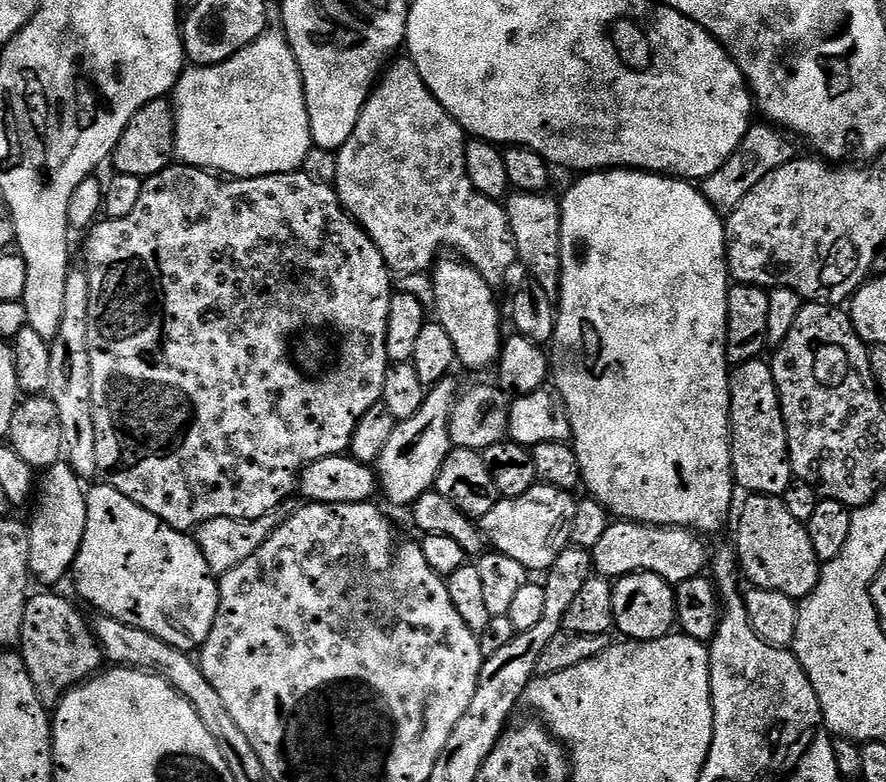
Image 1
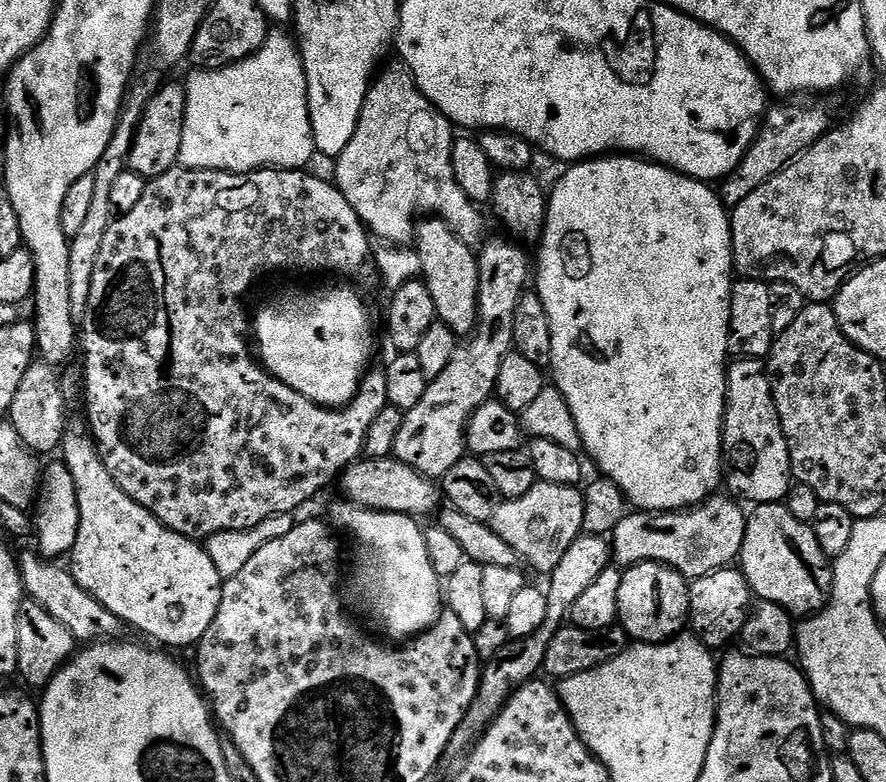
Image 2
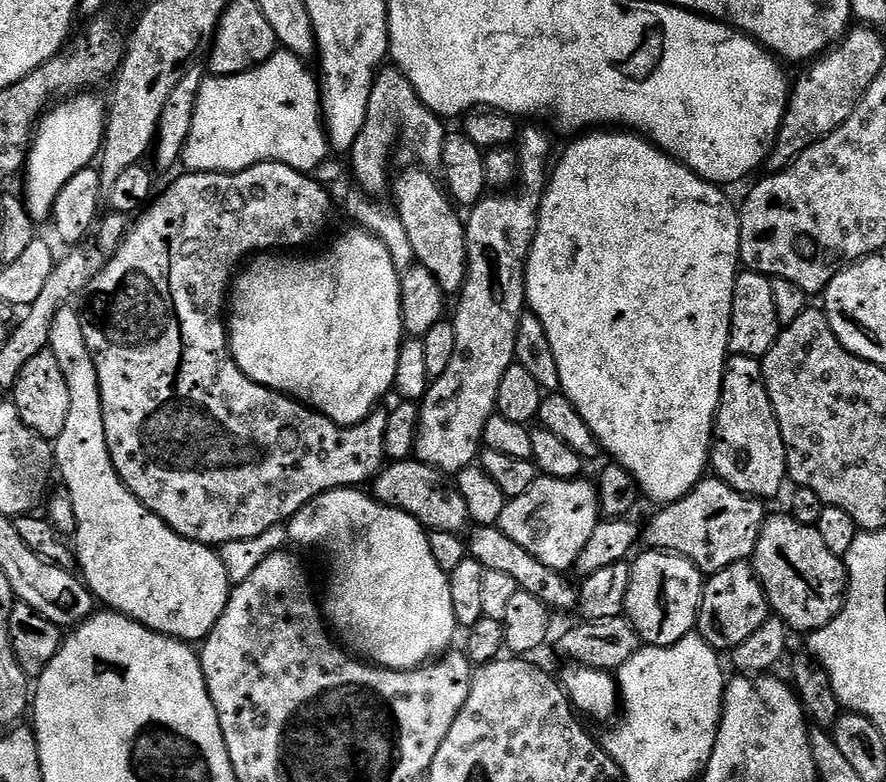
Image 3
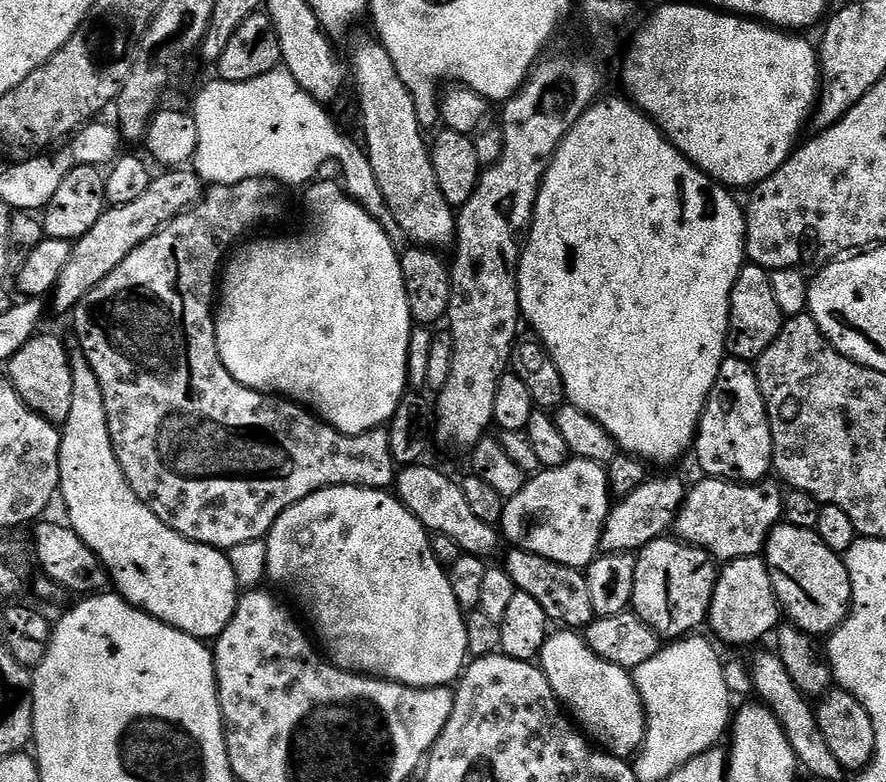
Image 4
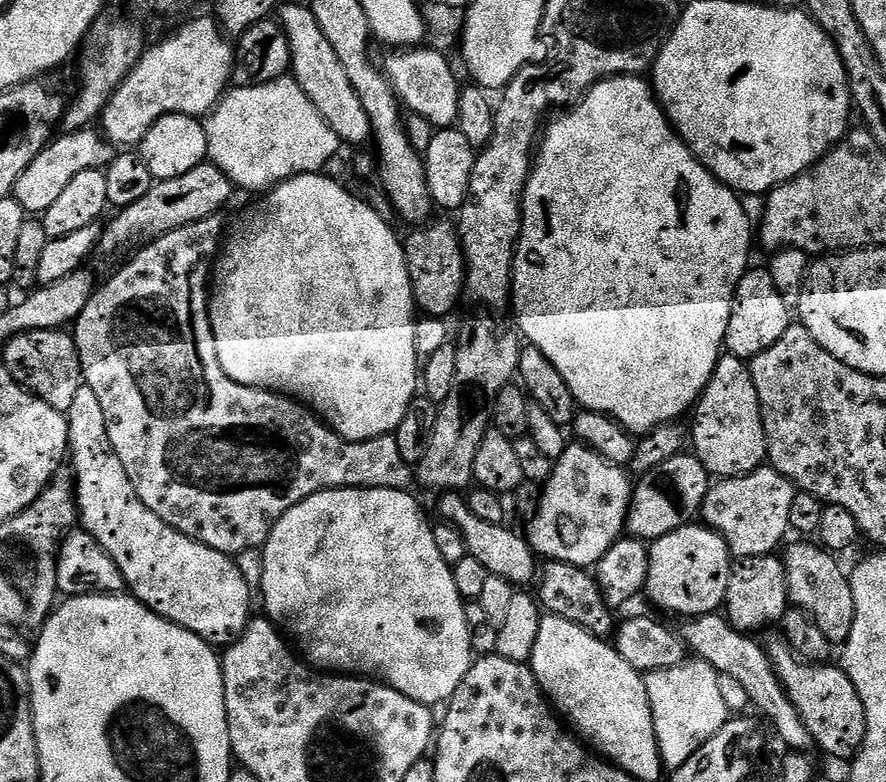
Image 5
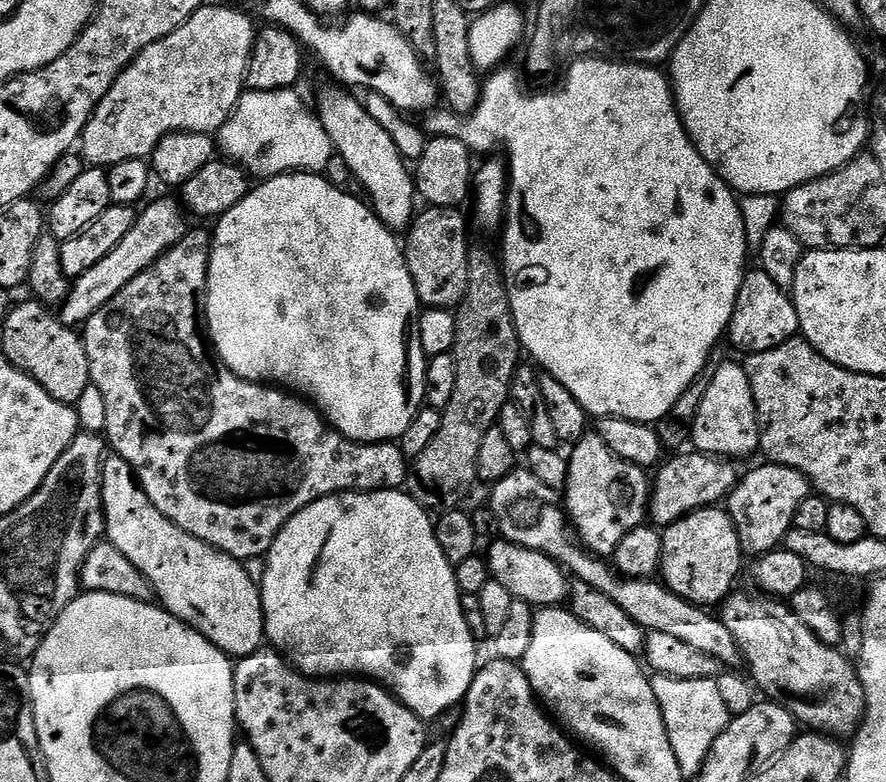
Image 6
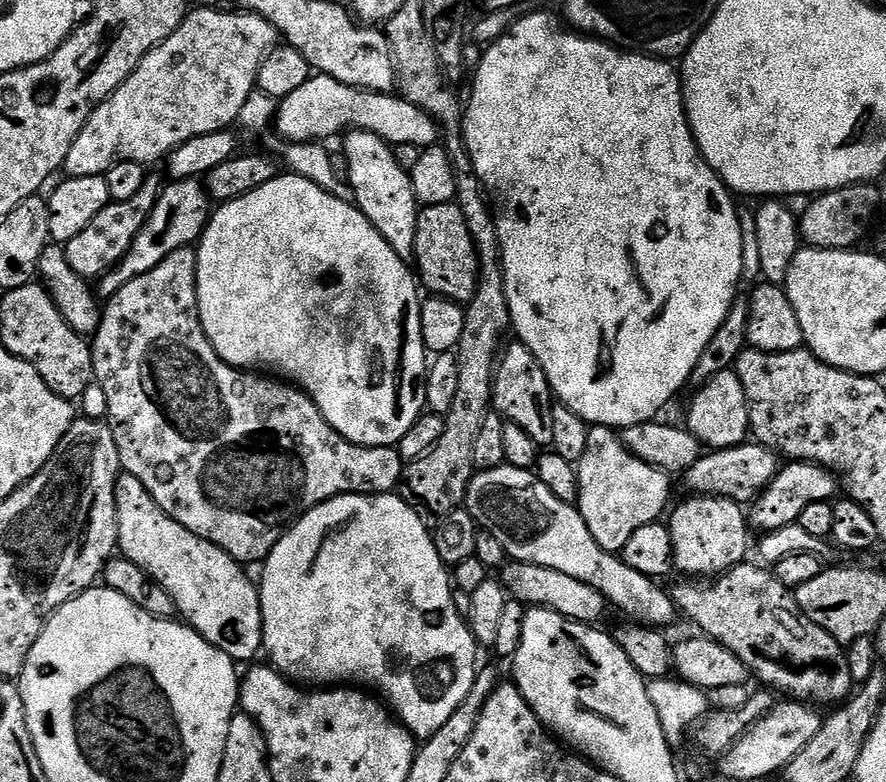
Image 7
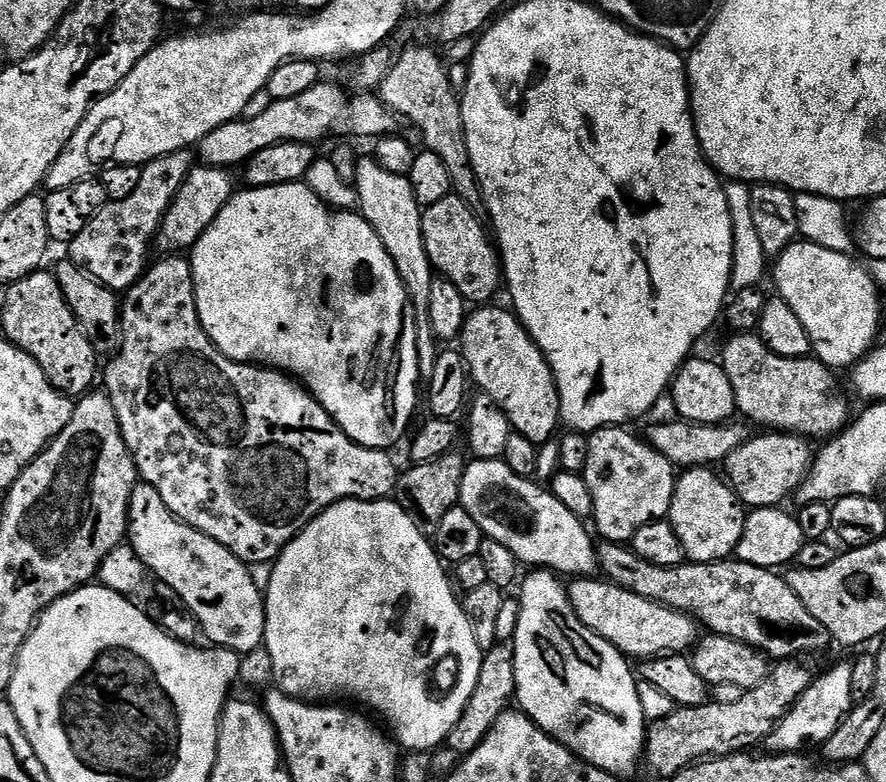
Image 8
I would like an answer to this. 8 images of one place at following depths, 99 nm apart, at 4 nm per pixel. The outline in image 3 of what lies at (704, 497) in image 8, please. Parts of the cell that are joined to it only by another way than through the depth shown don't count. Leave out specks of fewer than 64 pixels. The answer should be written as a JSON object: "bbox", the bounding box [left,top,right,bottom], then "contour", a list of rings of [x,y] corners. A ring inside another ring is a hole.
{"bbox":[624,550,705,648],"contour":[[[644,550],[644,553],[638,556],[631,561],[630,590],[626,593],[624,615],[628,617],[645,645],[653,648],[674,646],[682,638],[693,635],[704,593],[705,573],[699,572],[692,560],[678,556],[675,552]]]}

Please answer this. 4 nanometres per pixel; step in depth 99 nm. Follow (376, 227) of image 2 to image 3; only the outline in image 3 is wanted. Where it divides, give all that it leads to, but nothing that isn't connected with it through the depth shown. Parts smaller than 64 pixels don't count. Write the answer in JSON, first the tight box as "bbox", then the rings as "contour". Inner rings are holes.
{"bbox":[350,66,446,198],"contour":[[[395,66],[381,67],[376,74],[376,80],[370,90],[370,106],[366,110],[366,126],[362,126],[362,134],[358,134],[358,142],[354,142],[350,153],[350,172],[356,175],[356,180],[365,188],[367,195],[380,198],[385,195],[390,184],[388,163],[392,160],[392,151],[396,148],[399,138],[414,155],[419,163],[429,170],[440,168],[442,162],[442,146],[446,135],[445,121],[435,116],[418,98],[414,86],[405,78],[404,73]]]}

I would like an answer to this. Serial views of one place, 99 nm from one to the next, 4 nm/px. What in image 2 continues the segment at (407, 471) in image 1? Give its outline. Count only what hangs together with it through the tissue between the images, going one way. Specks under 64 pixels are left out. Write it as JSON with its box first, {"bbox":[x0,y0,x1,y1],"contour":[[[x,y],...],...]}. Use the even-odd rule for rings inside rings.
{"bbox":[395,239,530,482],"contour":[[[485,239],[484,249],[478,252],[476,329],[457,347],[454,358],[450,358],[450,366],[429,383],[426,394],[422,394],[422,402],[404,413],[403,428],[395,443],[395,459],[406,462],[406,466],[418,474],[437,482],[443,481],[446,470],[450,470],[454,462],[465,459],[468,419],[476,413],[478,406],[493,399],[502,358],[513,351],[514,309],[518,306],[518,298],[522,298],[529,287],[530,268],[528,272],[525,249],[511,239],[503,239]]]}

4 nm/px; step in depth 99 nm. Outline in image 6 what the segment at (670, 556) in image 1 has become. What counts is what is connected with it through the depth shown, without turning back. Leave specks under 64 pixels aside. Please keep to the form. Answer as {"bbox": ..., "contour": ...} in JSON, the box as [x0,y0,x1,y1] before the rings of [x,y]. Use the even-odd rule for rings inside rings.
{"bbox":[726,462,810,558],"contour":[[[764,462],[753,472],[745,471],[726,501],[726,511],[734,522],[740,539],[740,551],[759,558],[766,552],[777,551],[792,531],[794,514],[802,498],[810,494],[808,479],[801,472],[781,464]]]}

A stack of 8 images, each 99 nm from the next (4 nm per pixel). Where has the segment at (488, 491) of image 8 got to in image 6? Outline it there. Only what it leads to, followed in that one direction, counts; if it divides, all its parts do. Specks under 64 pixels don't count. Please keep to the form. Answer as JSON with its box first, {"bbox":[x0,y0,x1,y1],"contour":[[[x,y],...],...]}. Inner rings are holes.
{"bbox":[490,470,742,670],"contour":[[[517,470],[491,485],[492,501],[490,507],[499,535],[518,546],[526,546],[530,550],[545,552],[550,558],[558,561],[561,568],[567,570],[575,579],[586,582],[586,586],[594,586],[606,598],[614,598],[634,622],[644,628],[645,633],[671,634],[678,642],[687,642],[690,646],[702,650],[702,654],[710,654],[721,666],[728,670],[741,667],[742,657],[738,642],[734,642],[734,634],[726,630],[719,615],[712,616],[707,607],[692,604],[678,594],[674,594],[659,579],[630,580],[620,575],[607,559],[594,556],[587,548],[578,543],[561,497],[550,486],[542,486],[538,478],[527,470]]]}

